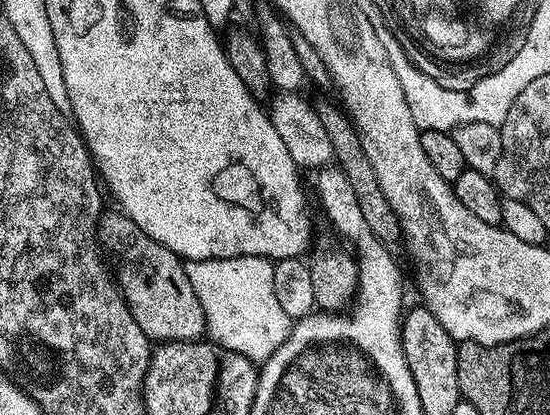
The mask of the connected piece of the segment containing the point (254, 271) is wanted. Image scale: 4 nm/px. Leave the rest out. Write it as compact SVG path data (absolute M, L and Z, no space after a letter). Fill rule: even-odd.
M228 257L185 261L187 279L199 295L208 336L222 350L264 363L288 339L291 320L275 299L274 262L267 257Z

